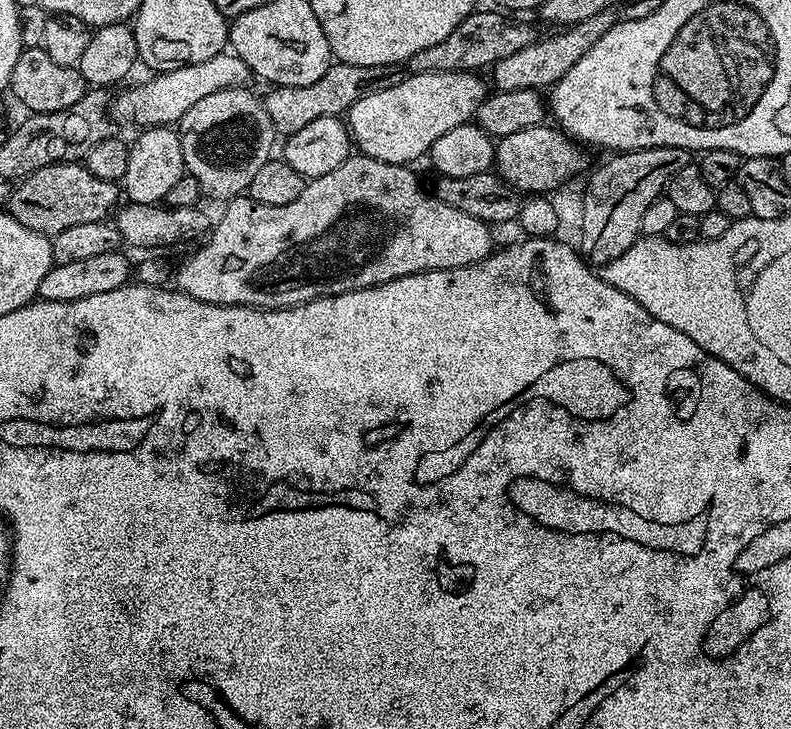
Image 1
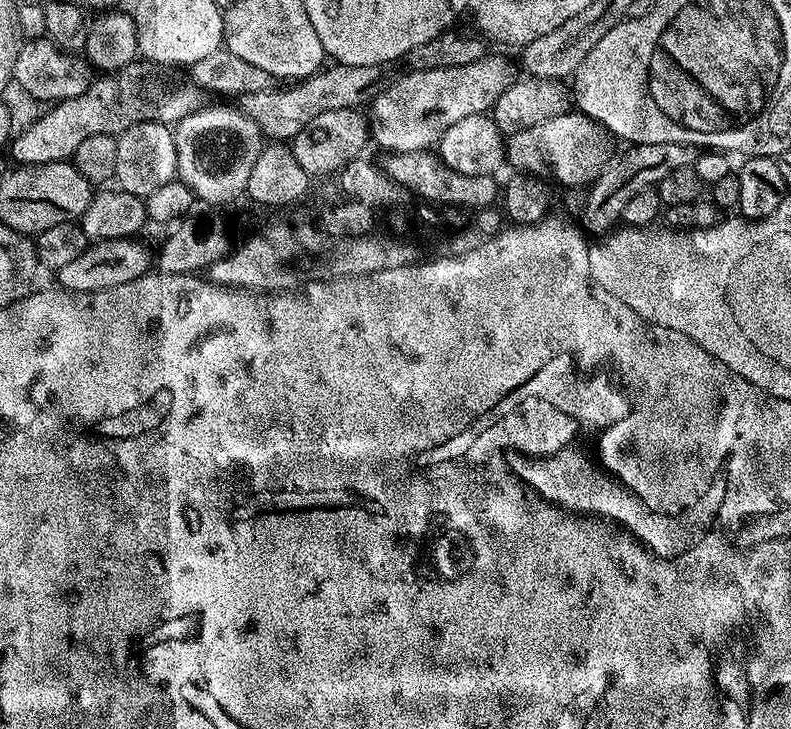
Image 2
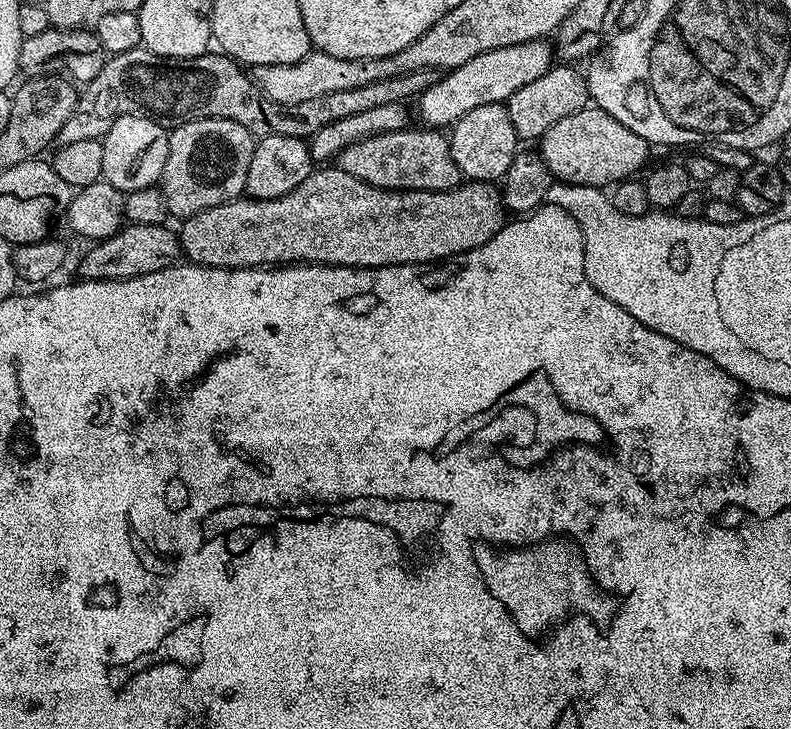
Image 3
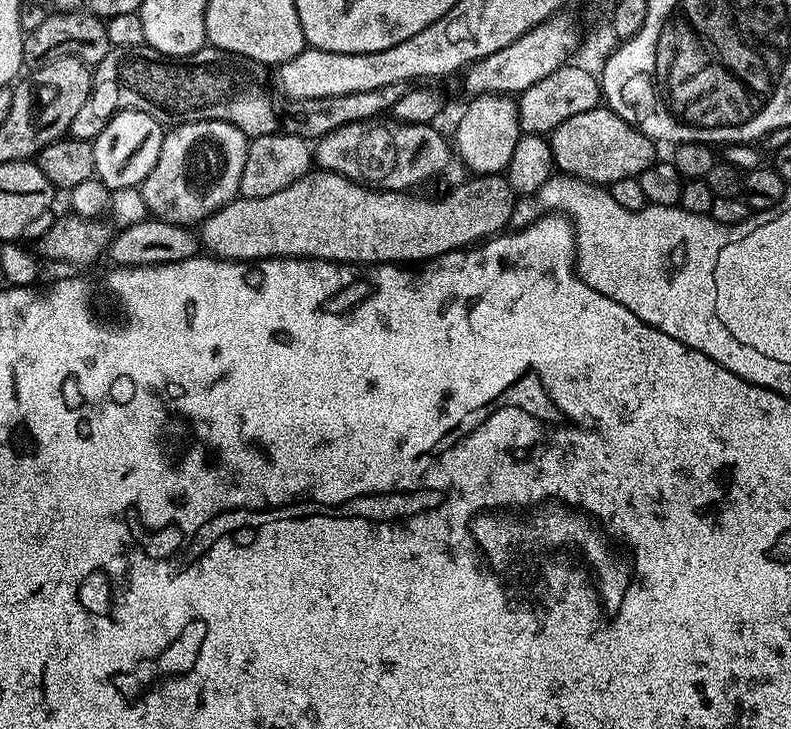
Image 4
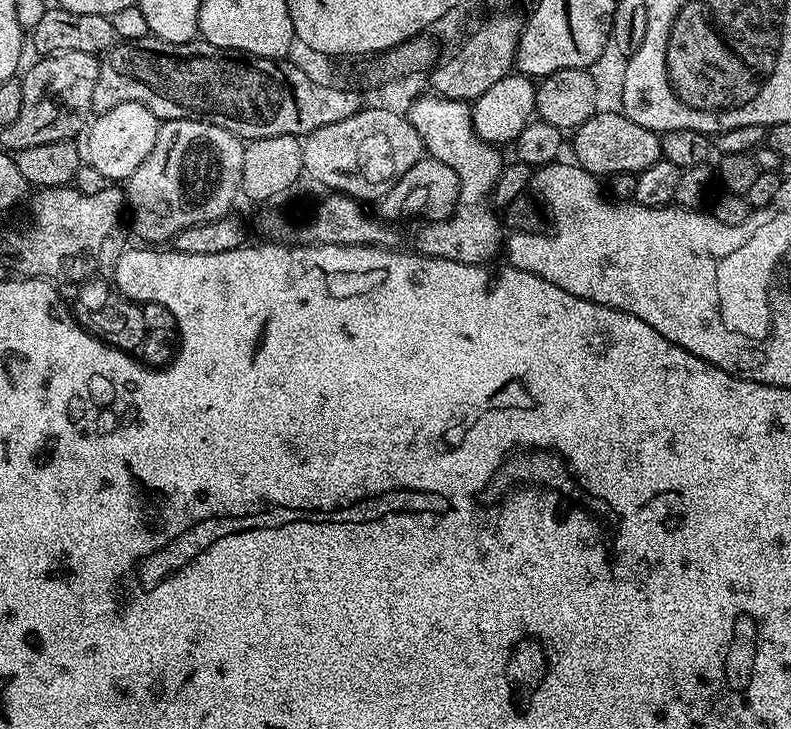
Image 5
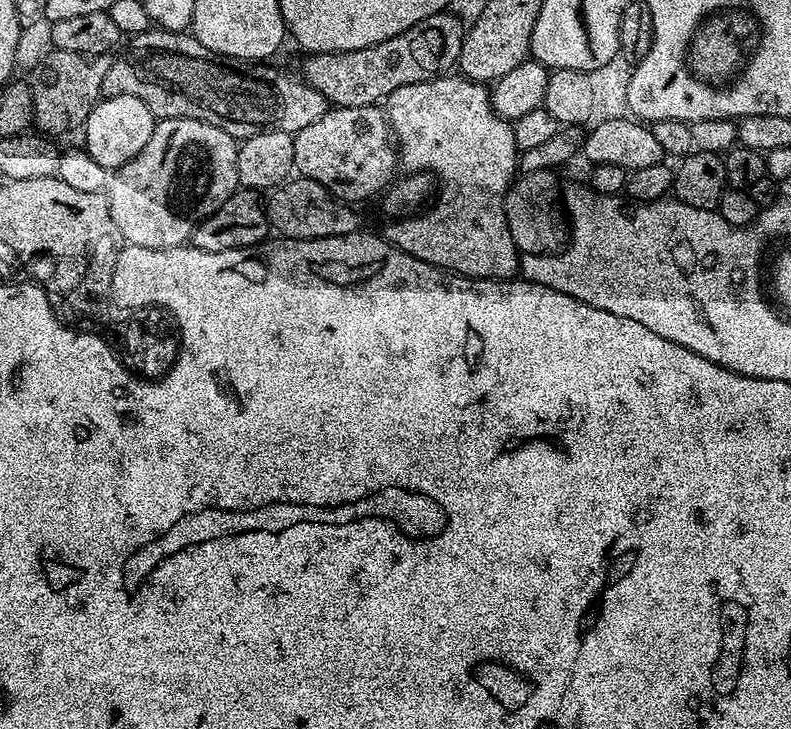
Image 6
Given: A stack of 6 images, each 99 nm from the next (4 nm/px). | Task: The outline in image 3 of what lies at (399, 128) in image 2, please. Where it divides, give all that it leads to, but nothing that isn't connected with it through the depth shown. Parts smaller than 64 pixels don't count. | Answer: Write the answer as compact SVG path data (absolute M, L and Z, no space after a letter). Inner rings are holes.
M531 40L518 46L502 46L498 50L478 54L462 66L445 71L440 80L418 98L420 116L425 120L421 121L429 129L444 130L470 114L470 110L475 110L477 106L504 104L514 94L514 90L522 90L522 86L534 82L534 78L542 78L542 74L546 74L554 60L553 49L546 45L544 40Z

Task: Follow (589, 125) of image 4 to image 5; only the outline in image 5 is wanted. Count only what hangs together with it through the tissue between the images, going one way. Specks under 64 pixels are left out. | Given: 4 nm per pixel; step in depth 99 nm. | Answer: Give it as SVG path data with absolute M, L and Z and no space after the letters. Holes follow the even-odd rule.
M597 111L596 115L591 116L582 126L574 129L570 136L570 152L574 155L575 163L581 168L591 172L597 178L607 178L619 172L641 172L646 170L646 166L654 166L654 162L662 159L660 155L660 136L651 132L646 126L638 126L629 116L616 112Z

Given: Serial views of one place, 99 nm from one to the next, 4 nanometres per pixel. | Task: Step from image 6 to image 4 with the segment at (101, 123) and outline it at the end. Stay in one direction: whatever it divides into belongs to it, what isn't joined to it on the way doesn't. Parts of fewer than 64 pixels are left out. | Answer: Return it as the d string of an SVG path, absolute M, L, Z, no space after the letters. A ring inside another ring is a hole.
M130 110L115 112L106 122L106 126L91 141L94 150L95 179L101 180L110 190L117 188L134 188L144 180L158 162L166 128L161 121L150 114Z

